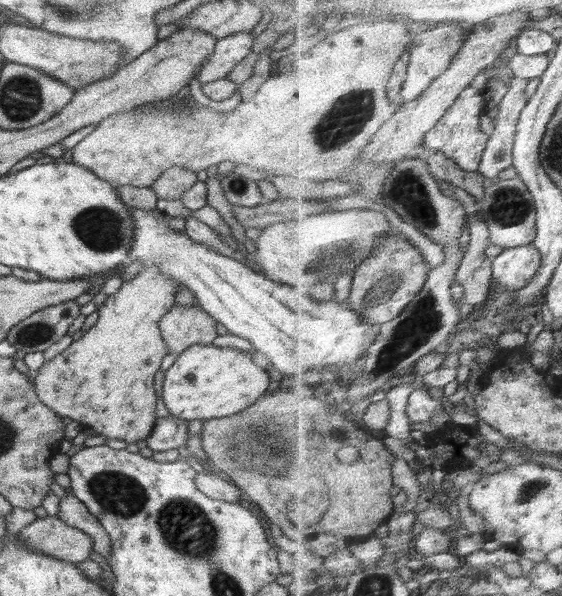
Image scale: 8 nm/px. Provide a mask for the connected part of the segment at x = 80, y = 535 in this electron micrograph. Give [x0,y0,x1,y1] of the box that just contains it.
[17,516,93,562]

